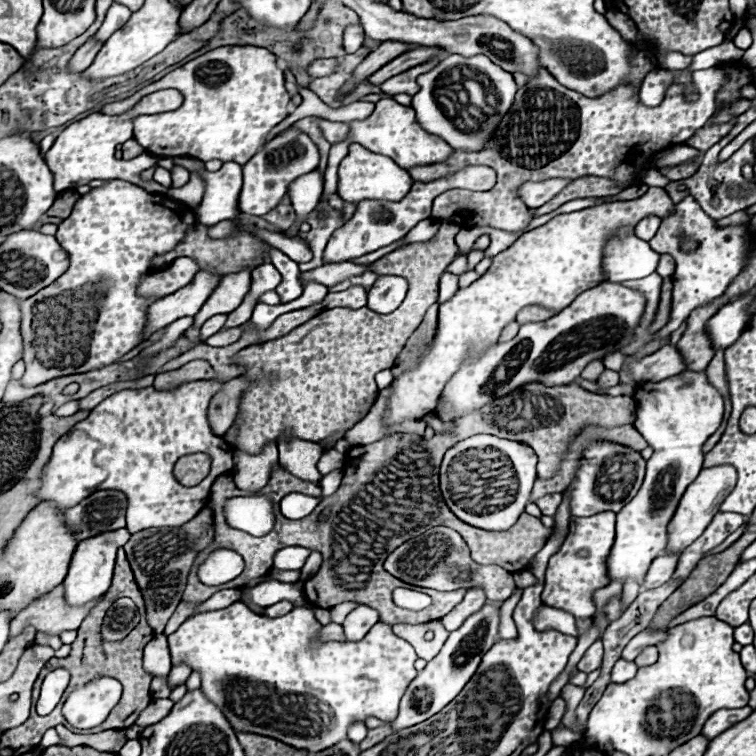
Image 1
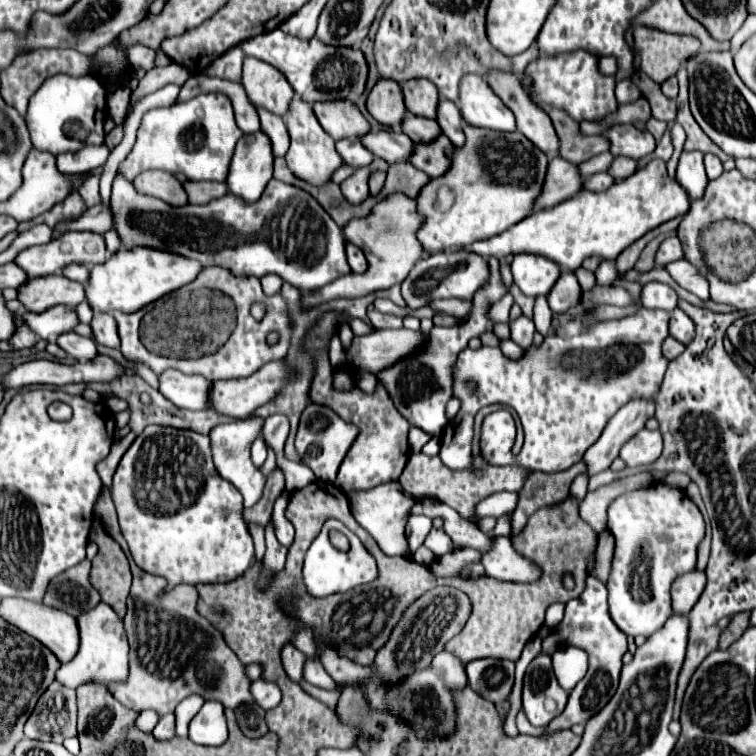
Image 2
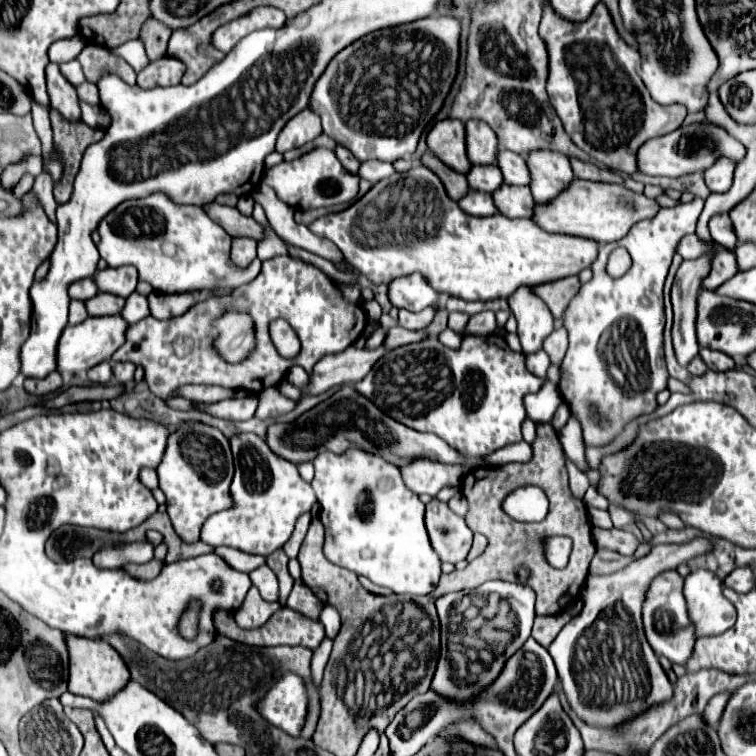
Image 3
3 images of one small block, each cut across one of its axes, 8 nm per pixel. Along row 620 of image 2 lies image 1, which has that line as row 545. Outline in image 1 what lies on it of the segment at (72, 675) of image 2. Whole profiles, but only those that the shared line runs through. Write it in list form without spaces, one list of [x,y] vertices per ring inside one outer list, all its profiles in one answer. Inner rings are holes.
[[[120,528],[116,532],[102,532],[100,536],[92,536],[92,540],[82,540],[72,556],[64,588],[66,588],[66,602],[70,606],[82,606],[98,596],[102,596],[112,582],[114,574],[114,560],[116,560],[116,550],[124,546],[130,540],[130,532],[126,528]]]

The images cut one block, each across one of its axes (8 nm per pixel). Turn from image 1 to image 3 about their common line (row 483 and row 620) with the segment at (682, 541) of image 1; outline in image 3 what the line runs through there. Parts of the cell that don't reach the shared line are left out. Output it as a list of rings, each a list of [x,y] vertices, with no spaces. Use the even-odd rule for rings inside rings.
[[[692,570],[684,582],[684,598],[690,618],[696,626],[696,636],[722,634],[736,622],[736,608],[722,594],[724,582],[710,570]]]

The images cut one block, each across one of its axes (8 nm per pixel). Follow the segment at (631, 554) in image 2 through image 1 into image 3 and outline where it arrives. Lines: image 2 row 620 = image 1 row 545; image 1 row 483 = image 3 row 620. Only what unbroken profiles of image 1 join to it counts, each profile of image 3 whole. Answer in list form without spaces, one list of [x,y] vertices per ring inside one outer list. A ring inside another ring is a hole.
[[[668,570],[660,578],[656,578],[656,582],[652,582],[652,586],[648,590],[642,618],[644,618],[646,638],[652,646],[652,650],[658,656],[666,656],[672,664],[684,666],[692,656],[694,642],[696,642],[696,630],[688,616],[688,606],[686,606],[684,594],[682,594],[682,586],[684,586],[684,578],[676,570]]]

